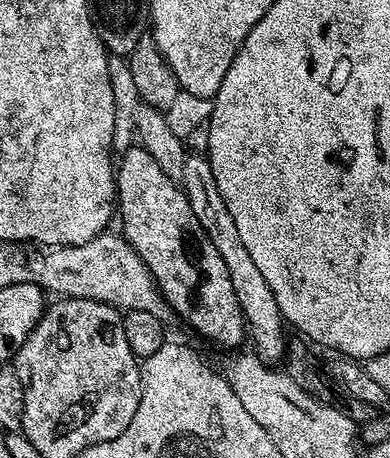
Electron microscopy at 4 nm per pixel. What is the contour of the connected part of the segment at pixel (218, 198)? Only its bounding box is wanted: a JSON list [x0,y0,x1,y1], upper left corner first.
[182,154,286,364]

